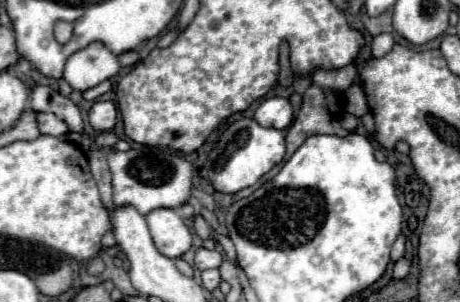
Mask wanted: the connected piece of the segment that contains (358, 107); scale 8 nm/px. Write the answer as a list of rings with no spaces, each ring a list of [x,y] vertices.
[[[353,83],[347,91],[345,91],[345,111],[355,115],[355,117],[363,117],[365,113],[369,113],[369,107],[367,107],[367,99],[365,99],[365,93],[361,89],[359,83]]]

